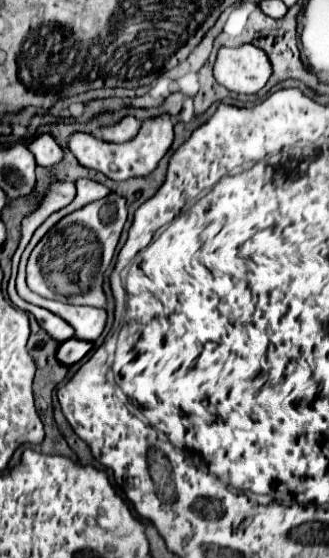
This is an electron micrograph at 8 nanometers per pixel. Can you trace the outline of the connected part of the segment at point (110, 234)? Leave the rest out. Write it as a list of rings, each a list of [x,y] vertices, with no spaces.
[[[109,193],[107,197],[87,203],[85,207],[65,215],[31,251],[27,259],[27,287],[47,299],[105,307],[105,293],[101,283],[115,255],[125,221],[127,203],[125,197],[117,193]]]

